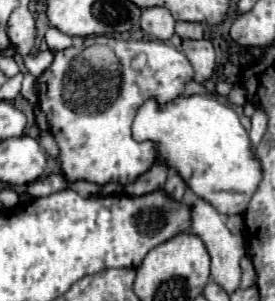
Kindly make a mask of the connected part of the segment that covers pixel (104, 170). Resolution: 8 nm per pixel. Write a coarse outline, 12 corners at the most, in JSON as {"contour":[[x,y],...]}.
{"contour":[[88,37],[36,79],[68,179],[128,185],[130,131],[194,71],[160,39]]}

